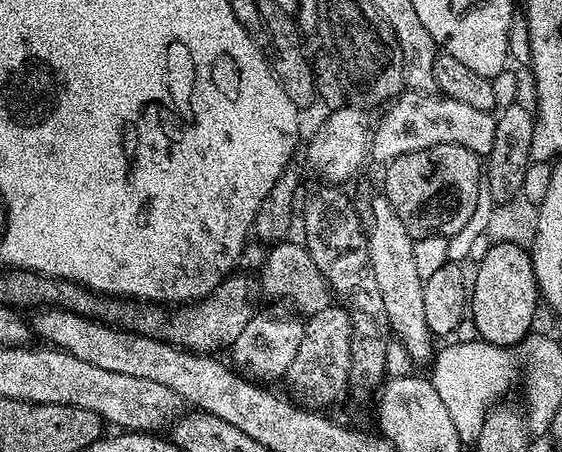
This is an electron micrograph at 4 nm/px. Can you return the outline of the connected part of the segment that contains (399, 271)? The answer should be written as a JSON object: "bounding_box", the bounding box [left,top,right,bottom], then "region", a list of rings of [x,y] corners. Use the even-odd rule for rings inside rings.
{"bounding_box":[362,196,434,363],"region":[[[377,196],[368,206],[368,215],[362,218],[364,232],[368,235],[370,264],[378,280],[378,289],[382,292],[382,301],[386,316],[392,325],[392,334],[410,352],[413,363],[431,363],[434,357],[434,335],[426,322],[426,300],[424,299],[425,275],[420,274],[416,263],[417,243],[408,234],[406,224],[394,212],[387,198]]]}

